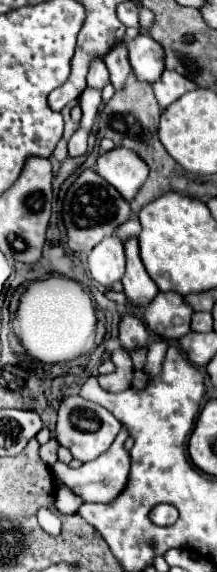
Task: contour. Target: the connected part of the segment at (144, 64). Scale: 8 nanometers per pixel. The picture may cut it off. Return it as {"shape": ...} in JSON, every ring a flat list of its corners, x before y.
{"shape":[[138,34,134,40,128,40,128,52,130,52,130,64,134,74,144,82,156,82,160,74,164,72,164,52,162,46,148,34]]}

